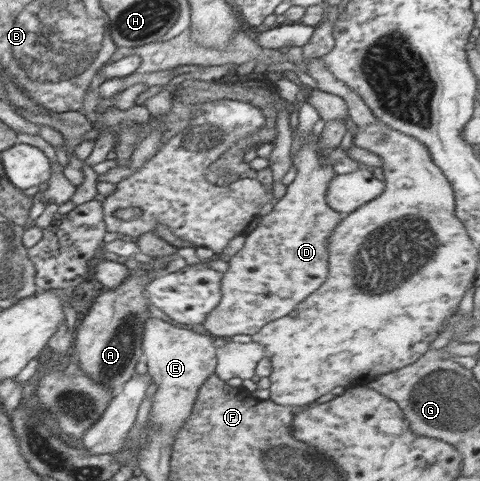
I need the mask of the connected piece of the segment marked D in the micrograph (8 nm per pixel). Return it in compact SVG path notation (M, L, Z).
M313 133L304 138L301 148L292 159L292 164L297 168L297 174L293 182L286 186L287 193L277 204L273 205L270 213L261 217L259 225L246 234L244 245L239 252L227 259L229 267L222 276L221 300L202 322L203 328L214 338L232 337L235 334L254 335L272 320L283 318L289 314L325 282L328 275L328 240L333 229L346 217L344 213L333 210L326 200L327 187L335 175L334 164L347 157L373 169L382 167L382 158L355 144L347 150L340 146L334 148L325 158L320 155L319 140L320 136L314 136Z

